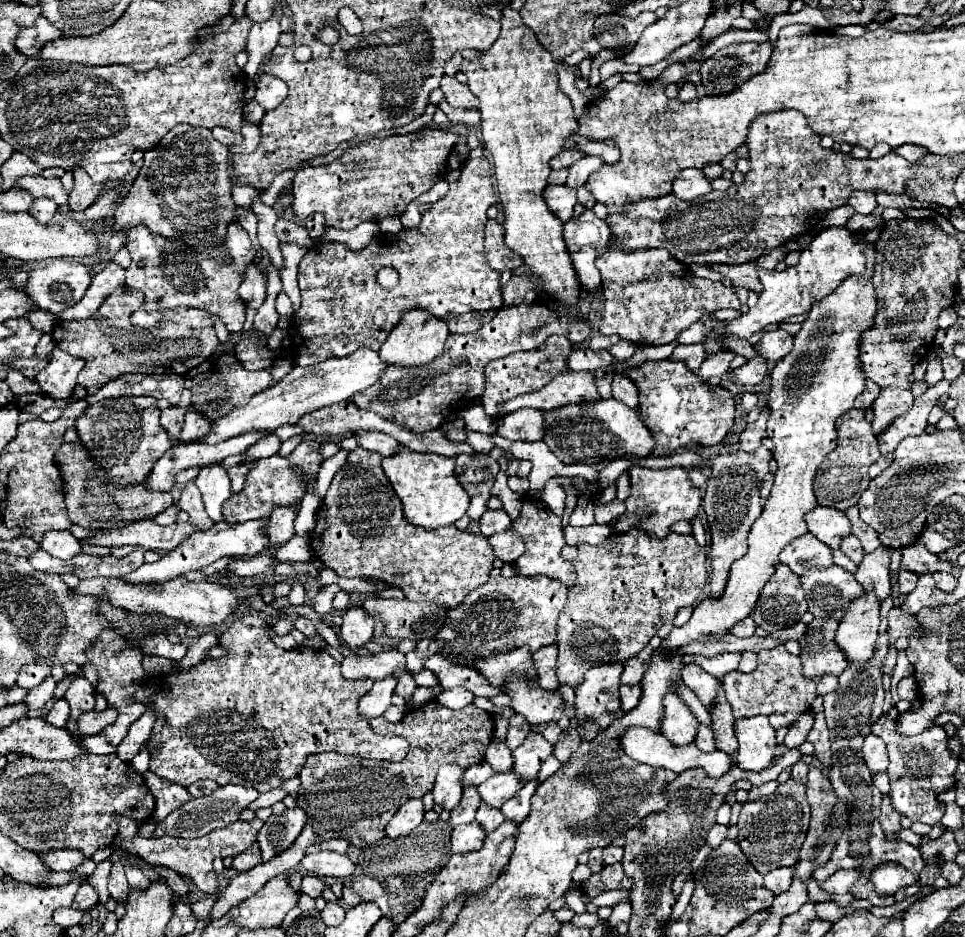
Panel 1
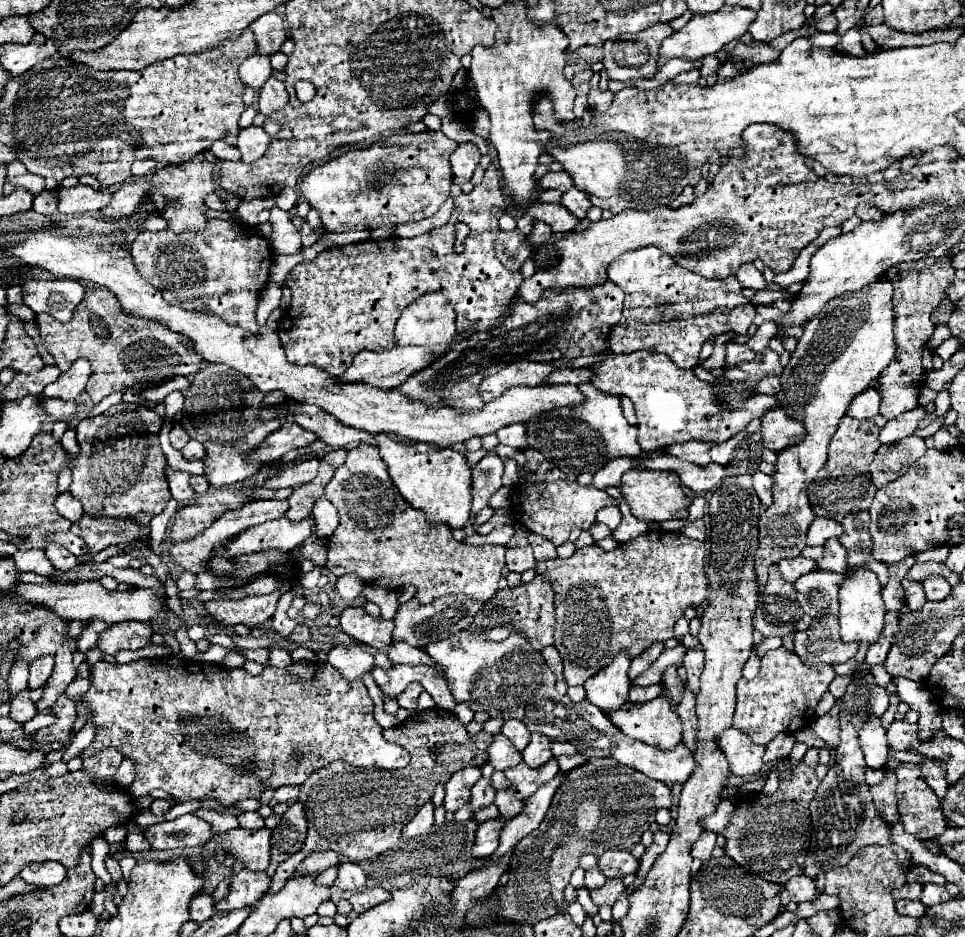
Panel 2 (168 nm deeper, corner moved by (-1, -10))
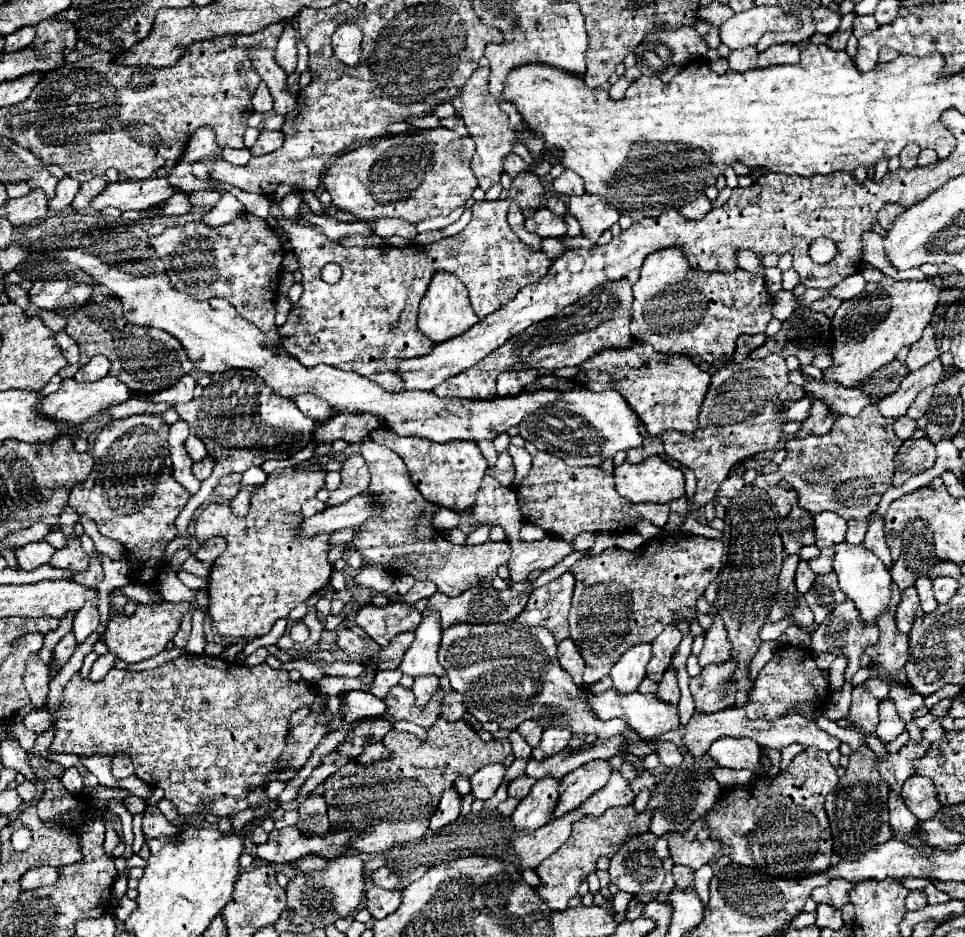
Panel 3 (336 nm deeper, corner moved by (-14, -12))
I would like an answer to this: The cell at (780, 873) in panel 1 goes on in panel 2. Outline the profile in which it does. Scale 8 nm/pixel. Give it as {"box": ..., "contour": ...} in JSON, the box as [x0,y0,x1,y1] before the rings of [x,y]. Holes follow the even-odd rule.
{"box":[781,874,819,906],"contour":[[[801,874],[801,876],[795,876],[791,878],[791,882],[785,884],[783,892],[781,892],[781,902],[787,906],[789,902],[795,902],[795,904],[801,904],[801,902],[807,902],[807,900],[815,900],[819,896],[817,892],[817,884],[813,878]]]}

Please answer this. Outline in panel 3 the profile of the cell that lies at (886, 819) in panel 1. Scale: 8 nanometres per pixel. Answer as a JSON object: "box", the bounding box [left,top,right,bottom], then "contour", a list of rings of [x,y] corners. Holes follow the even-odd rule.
{"box":[878,742,928,794],"contour":[[[908,742],[900,748],[898,754],[886,754],[886,758],[882,758],[878,762],[878,772],[880,776],[886,780],[888,788],[896,794],[900,794],[900,788],[904,784],[906,778],[910,778],[914,774],[914,760],[922,758],[924,752],[928,750],[928,742]]]}

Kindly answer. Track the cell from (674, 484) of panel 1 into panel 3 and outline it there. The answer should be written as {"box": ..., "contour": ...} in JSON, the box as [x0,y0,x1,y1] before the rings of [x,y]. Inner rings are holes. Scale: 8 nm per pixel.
{"box":[614,456,684,504],"contour":[[[652,456],[642,464],[620,464],[614,468],[616,490],[630,502],[670,504],[684,496],[684,472]]]}

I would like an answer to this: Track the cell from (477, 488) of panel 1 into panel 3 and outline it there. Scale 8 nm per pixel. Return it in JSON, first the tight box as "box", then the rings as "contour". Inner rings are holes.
{"box":[488,452,514,486],"contour":[[[502,452],[498,454],[498,462],[488,468],[488,474],[498,480],[502,486],[512,486],[512,476],[514,476],[514,464],[512,464],[512,458],[508,452]]]}

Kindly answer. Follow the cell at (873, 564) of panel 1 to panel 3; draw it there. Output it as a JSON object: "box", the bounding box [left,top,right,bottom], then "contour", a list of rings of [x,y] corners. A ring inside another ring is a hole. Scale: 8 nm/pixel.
{"box":[862,516,892,570],"contour":[[[872,516],[870,524],[868,524],[868,532],[866,532],[866,538],[862,542],[870,552],[874,552],[884,564],[886,568],[890,570],[892,568],[892,558],[890,558],[890,550],[888,550],[888,544],[886,544],[885,534],[884,534],[884,522],[882,518],[878,516]]]}

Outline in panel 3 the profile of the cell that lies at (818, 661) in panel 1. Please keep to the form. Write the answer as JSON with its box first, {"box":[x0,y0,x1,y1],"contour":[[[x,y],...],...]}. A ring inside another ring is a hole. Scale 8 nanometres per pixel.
{"box":[812,600,878,722],"contour":[[[852,600],[842,602],[814,632],[812,632],[812,650],[814,652],[830,652],[836,656],[846,656],[848,658],[848,668],[844,673],[845,682],[842,687],[841,696],[837,704],[827,705],[823,709],[823,714],[832,721],[837,722],[844,719],[849,711],[852,699],[852,676],[860,670],[860,658],[864,654],[864,650],[872,644],[878,642],[878,628],[876,626],[866,626],[856,610],[856,606],[852,606]]]}

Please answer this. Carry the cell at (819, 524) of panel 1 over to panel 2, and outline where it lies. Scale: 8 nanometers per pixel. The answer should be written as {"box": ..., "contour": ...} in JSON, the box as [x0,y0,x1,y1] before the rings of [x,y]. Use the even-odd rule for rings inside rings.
{"box":[807,516,843,546],"contour":[[[817,516],[807,532],[807,546],[823,546],[827,538],[835,538],[843,534],[843,526],[835,520],[829,518],[821,518]]]}

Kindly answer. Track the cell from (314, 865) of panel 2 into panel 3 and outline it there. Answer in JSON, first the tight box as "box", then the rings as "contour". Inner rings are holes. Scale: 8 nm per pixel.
{"box":[296,856,328,874],"contour":[[[304,856],[296,864],[298,864],[298,870],[302,870],[304,874],[310,874],[314,870],[324,870],[326,864],[328,864],[328,860],[322,858],[322,856]]]}

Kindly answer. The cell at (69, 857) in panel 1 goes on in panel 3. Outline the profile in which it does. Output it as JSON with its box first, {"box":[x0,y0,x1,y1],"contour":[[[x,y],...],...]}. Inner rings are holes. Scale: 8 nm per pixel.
{"box":[20,866,58,890],"contour":[[[40,866],[40,868],[32,868],[28,870],[22,880],[20,886],[22,890],[34,890],[34,888],[42,888],[42,886],[52,886],[58,880],[58,868],[52,866]]]}

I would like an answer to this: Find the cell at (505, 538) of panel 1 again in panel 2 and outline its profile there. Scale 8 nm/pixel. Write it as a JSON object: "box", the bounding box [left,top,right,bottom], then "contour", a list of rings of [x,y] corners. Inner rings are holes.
{"box":[507,528,707,686],"contour":[[[517,528],[515,536],[509,540],[507,548],[507,568],[511,572],[523,574],[533,568],[537,574],[543,574],[551,580],[555,590],[555,648],[559,650],[565,664],[565,682],[567,686],[581,686],[587,678],[595,676],[601,668],[609,666],[619,652],[627,652],[631,658],[643,650],[643,646],[651,646],[655,640],[673,638],[675,622],[683,616],[689,606],[701,606],[707,598],[707,578],[705,578],[705,542],[683,536],[681,532],[649,532],[641,534],[625,544],[619,544],[613,552],[605,552],[597,544],[575,550],[575,554],[567,560],[553,558],[545,562],[537,562],[533,550],[527,542],[527,530]]]}

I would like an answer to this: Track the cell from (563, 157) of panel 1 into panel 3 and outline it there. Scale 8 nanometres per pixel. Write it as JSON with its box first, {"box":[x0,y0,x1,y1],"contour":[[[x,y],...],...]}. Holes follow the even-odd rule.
{"box":[552,170,584,196],"contour":[[[566,170],[562,176],[558,176],[552,186],[554,186],[554,190],[558,194],[566,194],[566,196],[572,196],[572,194],[580,196],[580,194],[584,194],[584,182],[572,170]]]}

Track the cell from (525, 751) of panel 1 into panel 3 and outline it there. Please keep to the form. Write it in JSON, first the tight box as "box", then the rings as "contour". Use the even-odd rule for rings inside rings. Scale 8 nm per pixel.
{"box":[532,728,572,760],"contour":[[[548,728],[548,730],[544,730],[538,748],[534,748],[534,752],[532,752],[532,758],[544,760],[548,756],[554,756],[554,754],[562,752],[570,738],[572,738],[570,730],[562,730],[562,728]]]}

